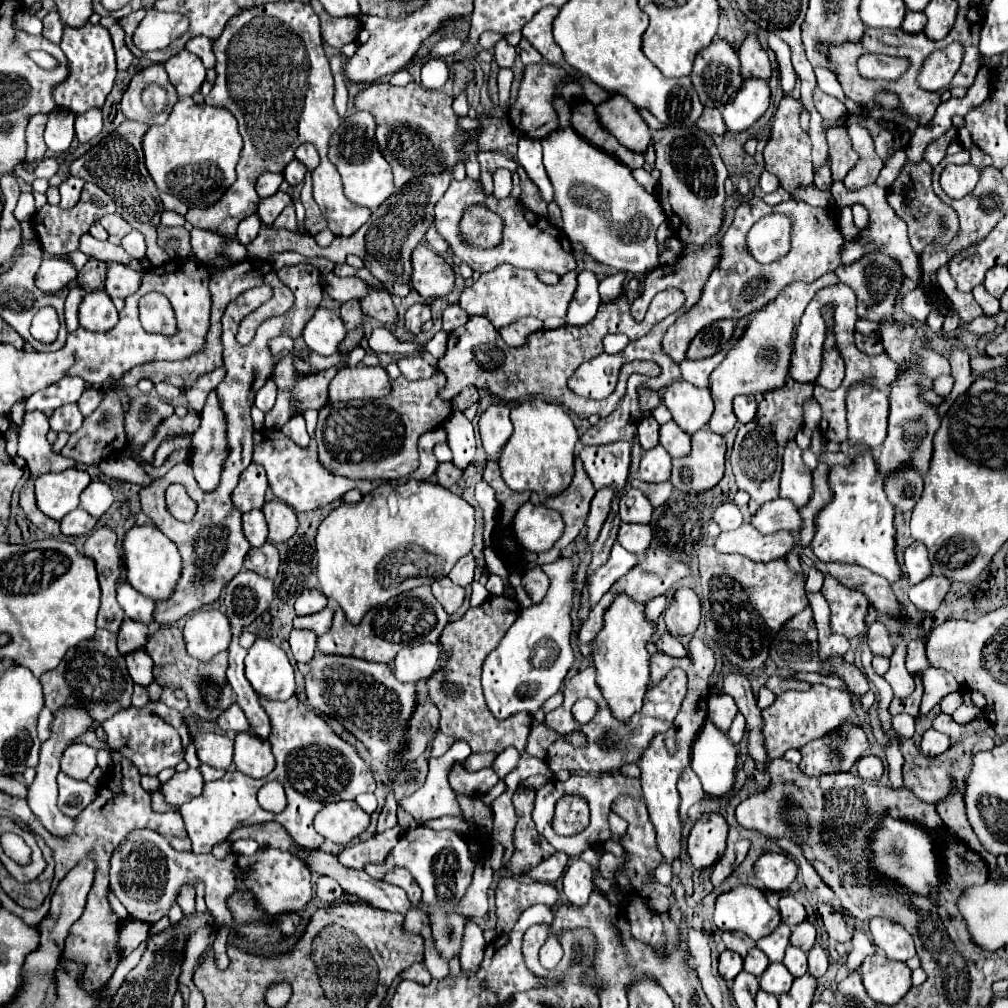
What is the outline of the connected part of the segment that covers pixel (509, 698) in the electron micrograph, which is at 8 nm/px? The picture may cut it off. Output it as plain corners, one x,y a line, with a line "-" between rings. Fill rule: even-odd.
559,556
553,564
543,566
545,574
549,576
549,590
547,596
529,608
523,608
519,612
519,618
513,622
513,626
505,632
501,638
499,646
485,658
483,662
483,692
485,700
489,704
489,710
497,718
507,718
515,712
537,712
541,704
557,694
561,688
561,682
565,680
565,674
569,668
575,664
575,652
571,648
571,630
573,630
573,620
571,620
571,608
573,608
573,596
575,596
575,566
571,558

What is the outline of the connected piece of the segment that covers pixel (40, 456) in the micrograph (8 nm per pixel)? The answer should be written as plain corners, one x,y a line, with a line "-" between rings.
27,412
19,434
19,456
25,458
29,468
29,480
35,482
47,472
63,472
75,466
73,460
61,456
51,448
45,434
49,430
47,416
43,412

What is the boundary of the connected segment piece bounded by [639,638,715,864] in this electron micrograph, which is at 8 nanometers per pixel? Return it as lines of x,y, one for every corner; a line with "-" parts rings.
693,638
689,642
687,656
683,656
683,658
673,658
673,656
661,654
661,652
651,654
649,686
651,688
657,686
665,678
665,674
677,666
683,668
689,678
687,696
681,704
681,710
679,710
673,726
667,732
657,734
639,760
643,796
647,798
647,810
649,810
651,822
657,830
657,846
659,846
665,862
669,862
669,864
679,856
679,848
681,848
681,820
679,820
679,812
677,812
677,808
679,808
677,780
679,780
681,772
691,764
693,742
695,742
697,734
701,732
705,718
707,718
707,700
709,700
709,688
711,688
711,674
715,670
715,656
701,638

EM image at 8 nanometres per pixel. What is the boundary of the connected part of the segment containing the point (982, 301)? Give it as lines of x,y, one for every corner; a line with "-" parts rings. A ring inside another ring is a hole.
985,286
973,288
973,296
975,296
977,304
983,308
983,314
985,314
985,316
995,316
995,314
999,314
999,300
993,298
993,296
985,290

